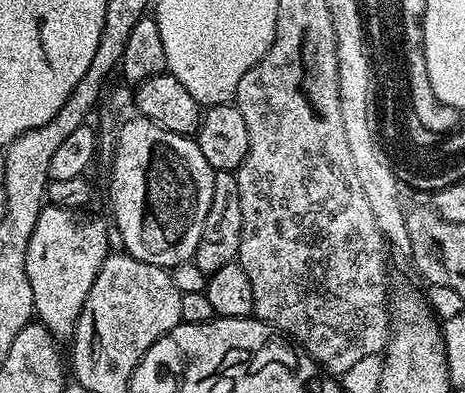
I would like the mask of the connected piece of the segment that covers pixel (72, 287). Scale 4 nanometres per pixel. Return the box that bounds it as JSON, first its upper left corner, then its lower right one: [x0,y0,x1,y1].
[26,205,110,342]

